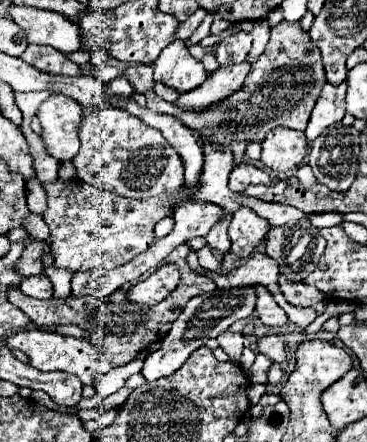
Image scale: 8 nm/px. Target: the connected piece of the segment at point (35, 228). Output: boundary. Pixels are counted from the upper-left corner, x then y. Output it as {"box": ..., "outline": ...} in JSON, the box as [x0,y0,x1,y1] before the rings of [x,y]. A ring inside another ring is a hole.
{"box":[25,214,49,238],"outline":[[[29,214],[29,218],[25,218],[25,230],[33,238],[49,238],[49,228],[47,228],[45,220],[37,214]]]}

